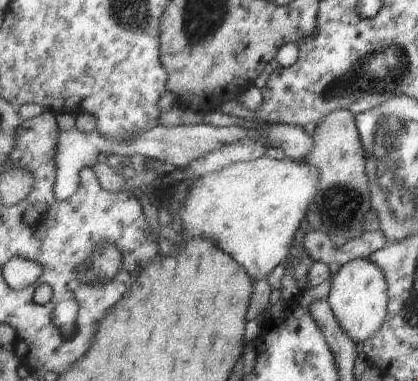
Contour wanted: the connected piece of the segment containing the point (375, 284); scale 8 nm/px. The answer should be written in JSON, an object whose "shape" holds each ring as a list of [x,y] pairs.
{"shape":[[[359,258],[341,266],[332,277],[329,295],[327,297],[341,327],[346,335],[353,337],[355,343],[365,343],[379,333],[386,323],[390,295],[387,293],[386,274],[381,267],[368,258]]]}

